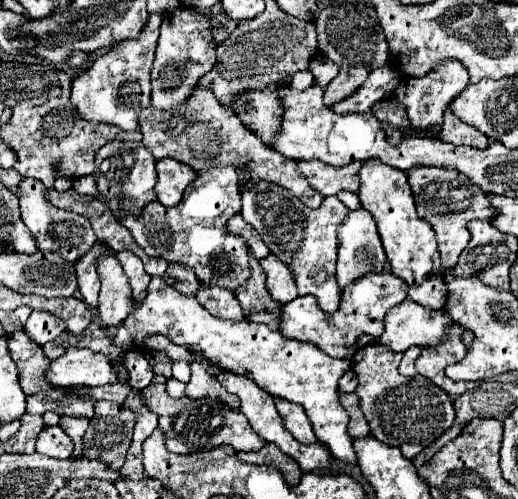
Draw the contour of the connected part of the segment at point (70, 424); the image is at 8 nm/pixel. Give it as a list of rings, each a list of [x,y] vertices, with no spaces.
[[[61,417],[59,425],[63,427],[63,431],[73,439],[75,443],[75,449],[73,449],[73,455],[79,457],[81,455],[81,437],[87,429],[87,417]]]

